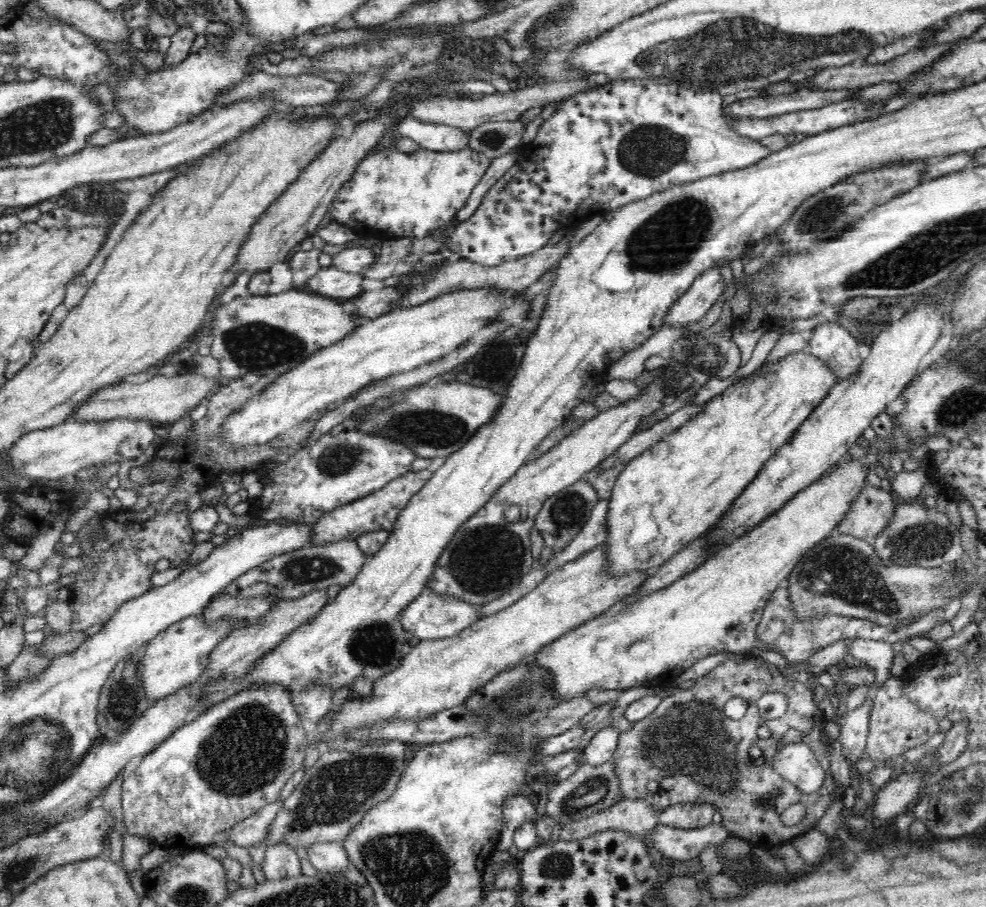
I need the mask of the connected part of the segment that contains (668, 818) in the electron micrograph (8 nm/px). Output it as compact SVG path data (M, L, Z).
M678 803L657 814L660 823L683 829L699 829L712 824L715 808L708 803Z

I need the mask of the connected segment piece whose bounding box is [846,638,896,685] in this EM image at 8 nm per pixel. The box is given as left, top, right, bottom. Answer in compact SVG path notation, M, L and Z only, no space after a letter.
M862 638L846 639L846 645L850 645L850 655L859 664L869 667L875 672L875 684L883 684L890 678L892 660L896 657L892 644L886 640L865 640Z

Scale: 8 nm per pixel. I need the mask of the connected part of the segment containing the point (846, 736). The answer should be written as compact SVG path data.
M873 694L865 702L852 711L845 711L845 720L841 725L838 741L842 744L845 758L857 762L863 758L867 746L869 733L869 712L873 701Z

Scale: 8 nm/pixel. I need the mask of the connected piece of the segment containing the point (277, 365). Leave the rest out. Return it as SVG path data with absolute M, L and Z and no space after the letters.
M303 288L290 289L273 295L235 297L230 303L217 307L212 318L211 355L220 363L218 379L222 381L240 379L247 372L260 373L261 376L275 379L298 363L305 361L317 350L329 347L337 340L342 340L359 327L361 322L361 316L353 313L348 302L322 297Z

